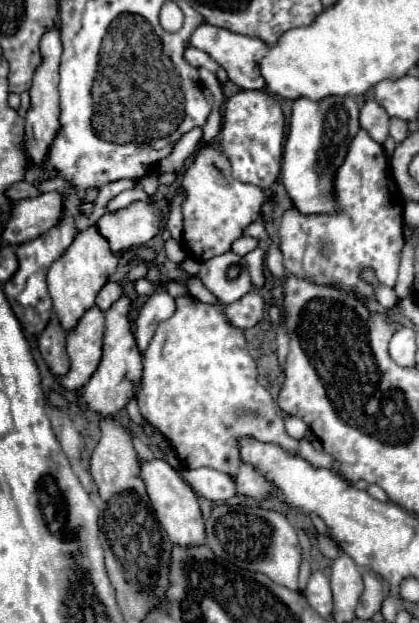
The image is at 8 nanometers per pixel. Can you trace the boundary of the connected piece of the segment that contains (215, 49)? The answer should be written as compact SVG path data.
M208 22L200 24L194 30L190 42L192 42L194 48L200 48L200 50L208 52L228 72L228 78L234 84L238 84L240 88L244 88L244 90L262 90L264 88L264 78L260 76L258 60L268 52L266 42L250 38L250 36L240 36L236 32L228 32L226 28L216 28L216 26L208 24Z

